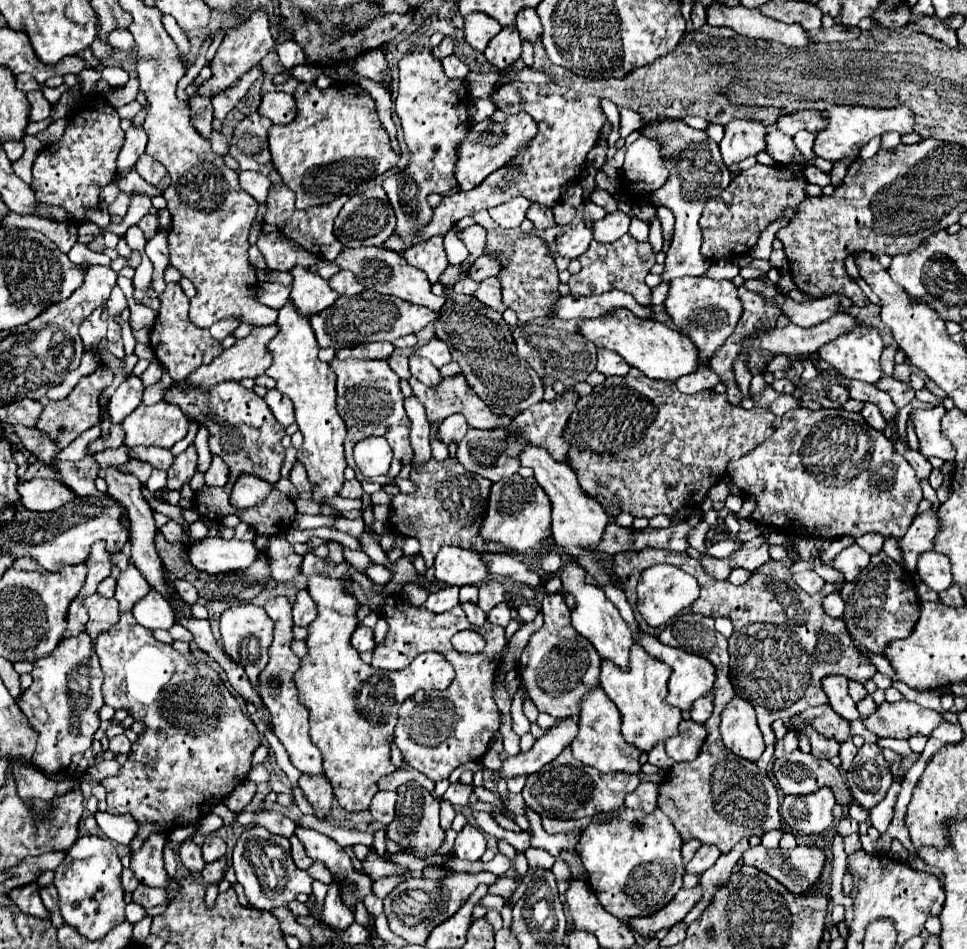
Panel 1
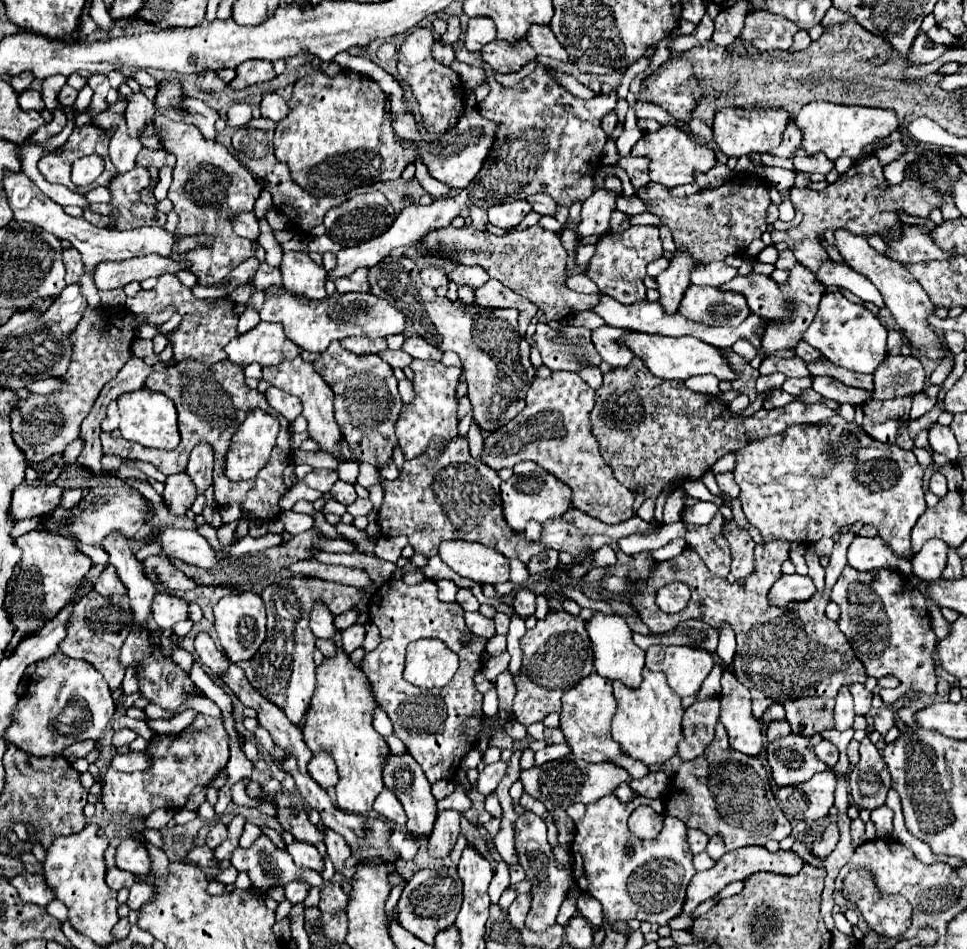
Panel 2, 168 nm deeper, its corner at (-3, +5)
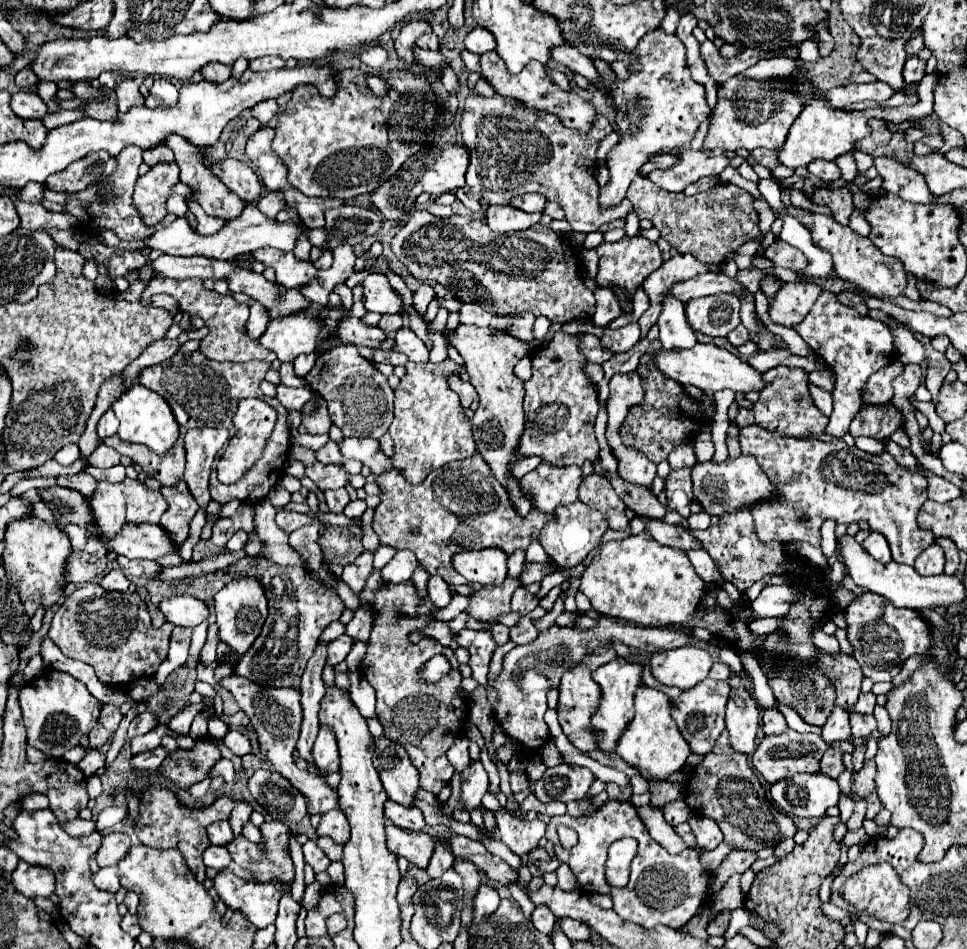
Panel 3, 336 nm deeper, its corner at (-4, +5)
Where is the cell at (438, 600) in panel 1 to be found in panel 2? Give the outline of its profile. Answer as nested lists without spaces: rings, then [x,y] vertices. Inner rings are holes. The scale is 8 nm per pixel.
[[[441,579],[437,581],[437,587],[439,587],[439,599],[445,601],[445,603],[451,603],[455,601],[455,595],[457,595],[457,585],[449,579]]]

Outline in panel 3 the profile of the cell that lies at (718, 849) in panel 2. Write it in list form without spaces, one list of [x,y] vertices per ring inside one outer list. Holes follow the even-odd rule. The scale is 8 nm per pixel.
[[[692,815],[688,823],[692,827],[692,833],[698,839],[700,849],[716,849],[722,843],[720,827],[716,827],[716,821],[702,815]]]

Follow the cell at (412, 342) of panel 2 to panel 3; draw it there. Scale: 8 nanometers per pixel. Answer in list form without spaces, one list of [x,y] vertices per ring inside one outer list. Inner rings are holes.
[[[406,327],[398,329],[396,333],[394,351],[404,353],[410,361],[418,361],[418,363],[428,361],[428,347],[424,345],[422,339],[418,339],[418,335],[412,329],[406,329]]]

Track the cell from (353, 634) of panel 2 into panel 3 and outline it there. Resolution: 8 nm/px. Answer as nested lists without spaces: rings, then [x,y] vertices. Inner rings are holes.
[[[340,635],[338,639],[334,639],[330,645],[328,645],[328,665],[338,665],[340,661],[344,661],[346,659],[346,655],[350,653],[350,649],[352,649],[352,645],[354,645],[354,639],[352,637],[348,637],[348,635]]]

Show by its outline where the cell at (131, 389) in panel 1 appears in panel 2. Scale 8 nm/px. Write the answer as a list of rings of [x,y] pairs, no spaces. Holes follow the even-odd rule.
[[[109,403],[107,415],[101,421],[101,431],[115,431],[119,427],[119,413],[117,413],[117,403]]]

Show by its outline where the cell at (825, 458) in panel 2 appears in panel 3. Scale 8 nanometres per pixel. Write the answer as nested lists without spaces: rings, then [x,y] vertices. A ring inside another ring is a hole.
[[[756,425],[742,427],[738,441],[744,455],[756,455],[762,471],[768,475],[768,479],[772,479],[776,491],[780,491],[780,499],[776,499],[776,503],[760,503],[760,507],[750,507],[754,515],[754,529],[760,541],[806,541],[814,547],[820,547],[820,527],[826,519],[834,519],[846,525],[866,521],[871,531],[886,537],[896,563],[912,565],[916,557],[934,543],[932,533],[922,531],[916,523],[916,515],[928,499],[928,481],[918,471],[898,467],[890,453],[870,455],[858,447],[848,447],[850,457],[830,459],[838,453],[838,449],[844,447],[844,443],[828,443],[814,437],[778,437]],[[874,475],[880,475],[880,489],[874,489],[874,493],[863,491],[864,483]],[[800,515],[808,515],[808,523],[800,523]]]

